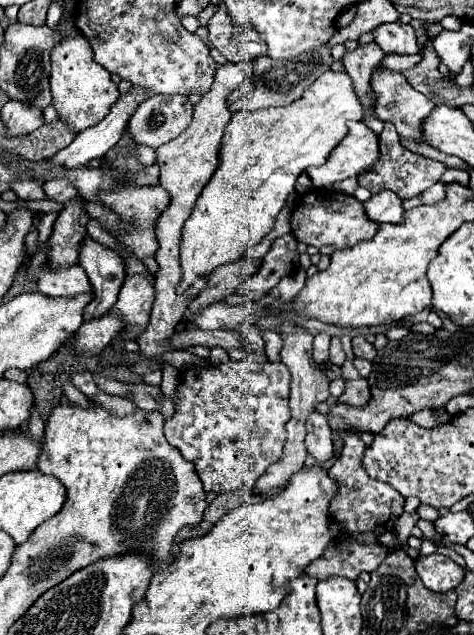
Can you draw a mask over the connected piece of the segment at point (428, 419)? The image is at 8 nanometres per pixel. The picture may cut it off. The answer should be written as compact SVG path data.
M431 410L417 412L415 416L409 416L409 420L413 420L415 424L423 426L423 428L435 428L435 426L439 426L439 420L435 420L435 412L431 412Z

